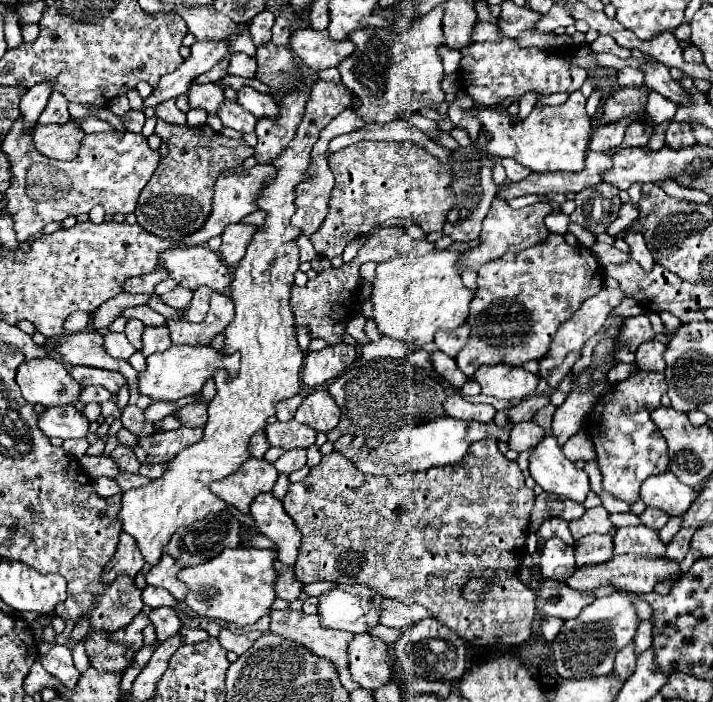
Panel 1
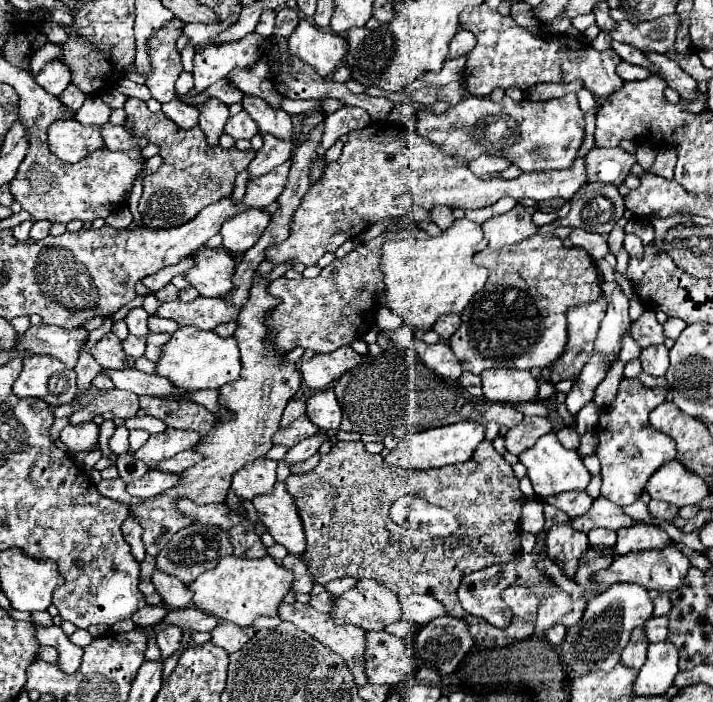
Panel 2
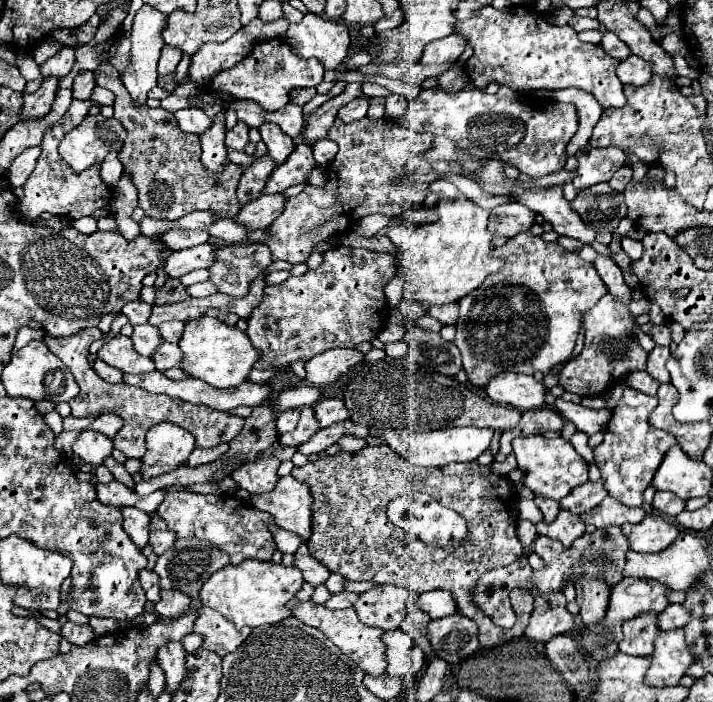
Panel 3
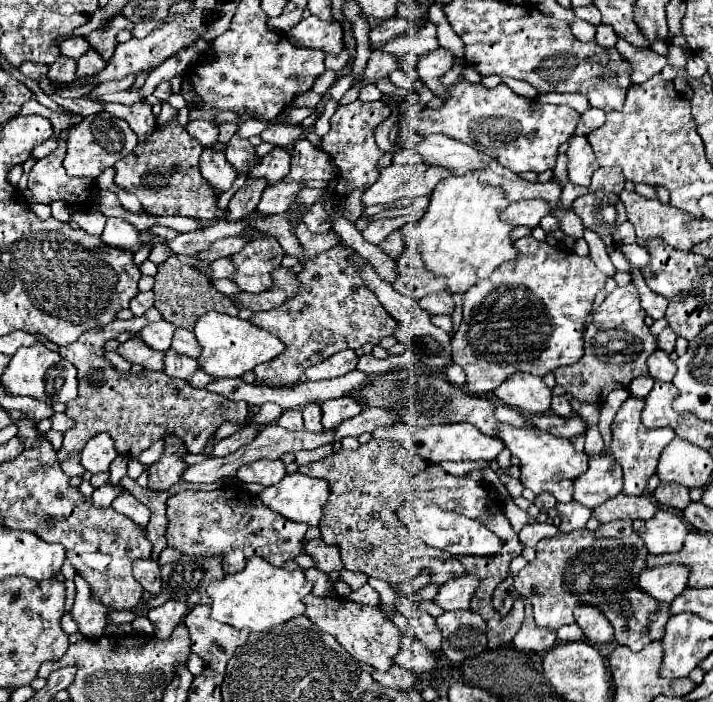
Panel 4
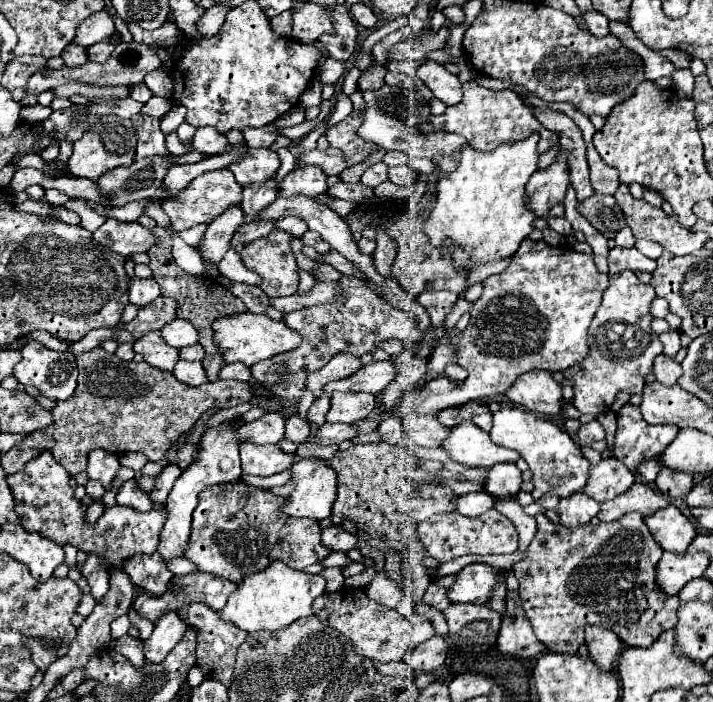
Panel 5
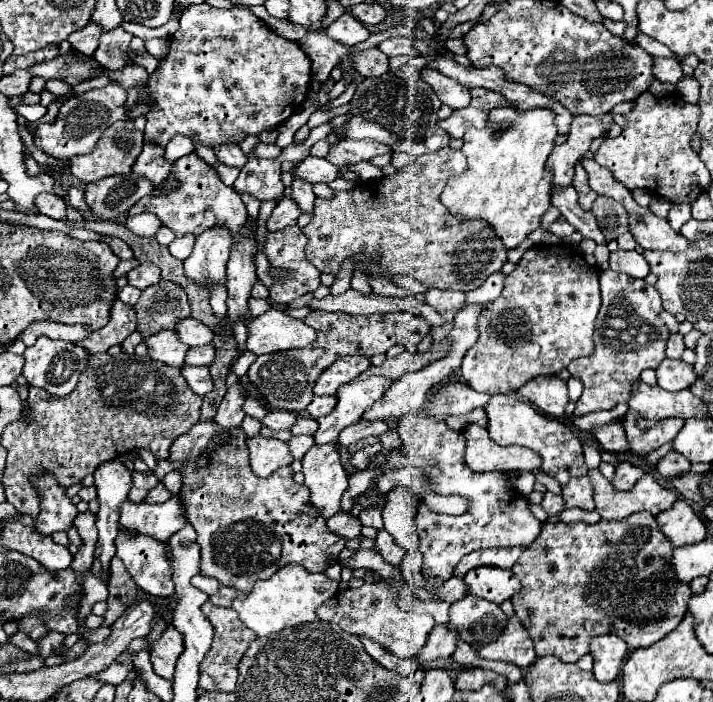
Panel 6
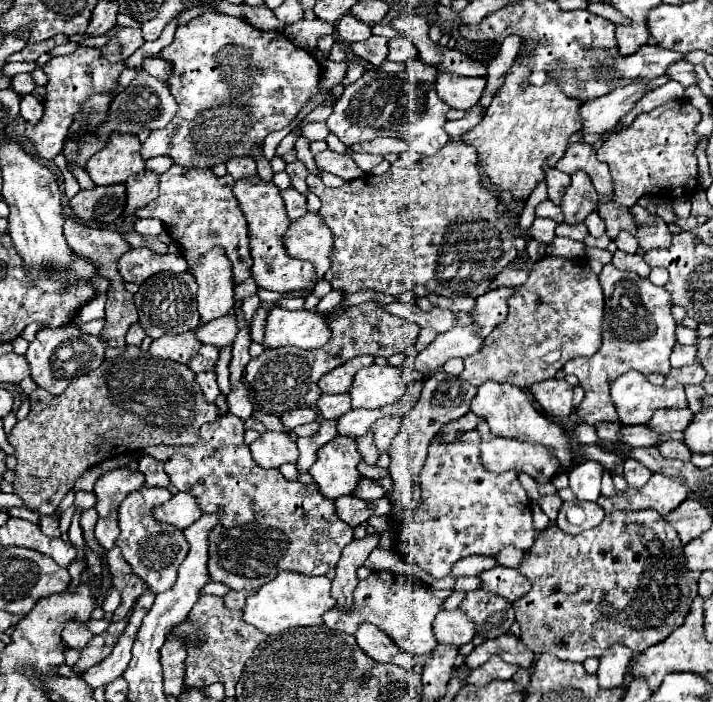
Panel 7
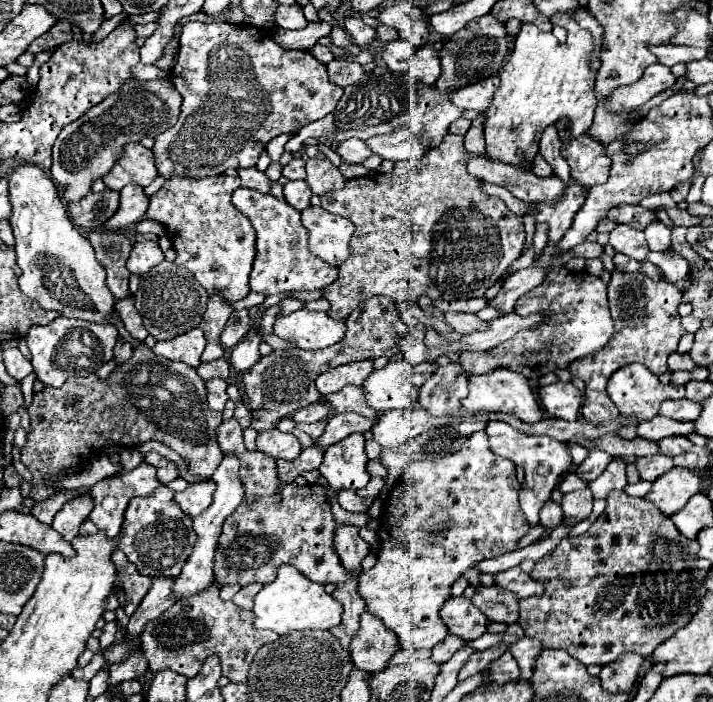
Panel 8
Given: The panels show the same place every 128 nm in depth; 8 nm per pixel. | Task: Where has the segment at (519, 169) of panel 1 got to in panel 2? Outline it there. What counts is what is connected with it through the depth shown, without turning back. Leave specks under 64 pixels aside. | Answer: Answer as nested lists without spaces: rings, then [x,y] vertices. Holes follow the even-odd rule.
[[[478,156],[476,160],[470,162],[470,170],[476,176],[488,176],[492,172],[500,172],[504,168],[508,168],[508,160],[500,160],[498,156]]]

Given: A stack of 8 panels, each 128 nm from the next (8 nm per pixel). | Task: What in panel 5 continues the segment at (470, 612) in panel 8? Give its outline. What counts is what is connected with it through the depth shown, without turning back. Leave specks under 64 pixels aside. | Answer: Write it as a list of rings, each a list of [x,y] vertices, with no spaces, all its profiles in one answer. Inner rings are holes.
[[[432,636],[430,640],[422,642],[420,646],[412,648],[406,652],[404,660],[410,664],[410,668],[420,674],[420,672],[432,672],[438,666],[442,666],[446,662],[446,656],[450,652],[450,646],[446,642],[446,638],[442,636]]]

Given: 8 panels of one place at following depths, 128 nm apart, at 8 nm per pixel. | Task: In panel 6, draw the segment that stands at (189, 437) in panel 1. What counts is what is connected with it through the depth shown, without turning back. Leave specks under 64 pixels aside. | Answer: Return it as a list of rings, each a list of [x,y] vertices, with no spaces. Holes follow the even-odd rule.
[[[160,482],[156,488],[152,488],[152,490],[148,492],[148,496],[146,496],[144,502],[166,502],[170,496],[172,496],[172,494],[170,494],[170,492],[164,488],[164,484]]]

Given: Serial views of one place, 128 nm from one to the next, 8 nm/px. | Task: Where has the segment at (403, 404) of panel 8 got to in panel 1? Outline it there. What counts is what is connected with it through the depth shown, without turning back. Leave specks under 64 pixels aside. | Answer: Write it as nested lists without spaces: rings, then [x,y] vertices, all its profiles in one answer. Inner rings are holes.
[[[316,390],[304,398],[294,418],[312,426],[318,432],[328,432],[338,424],[340,408],[336,406],[328,390]]]

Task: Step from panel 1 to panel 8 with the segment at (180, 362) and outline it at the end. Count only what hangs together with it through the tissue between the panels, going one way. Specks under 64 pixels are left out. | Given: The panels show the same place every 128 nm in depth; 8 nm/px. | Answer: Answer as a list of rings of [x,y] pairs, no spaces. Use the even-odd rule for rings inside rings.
[[[296,310],[288,316],[278,316],[274,322],[274,334],[296,344],[304,350],[328,348],[344,338],[346,324],[334,320],[328,312]]]

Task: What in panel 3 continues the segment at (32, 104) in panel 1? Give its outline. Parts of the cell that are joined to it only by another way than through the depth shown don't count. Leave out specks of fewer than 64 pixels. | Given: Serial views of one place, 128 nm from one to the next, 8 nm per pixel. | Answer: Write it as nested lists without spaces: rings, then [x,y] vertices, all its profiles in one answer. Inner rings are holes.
[[[64,46],[58,54],[54,54],[50,60],[46,60],[42,66],[40,66],[40,70],[42,70],[42,76],[66,76],[70,70],[72,70],[72,66],[74,66],[74,60],[76,60],[76,50],[74,48],[70,48],[70,46]]]

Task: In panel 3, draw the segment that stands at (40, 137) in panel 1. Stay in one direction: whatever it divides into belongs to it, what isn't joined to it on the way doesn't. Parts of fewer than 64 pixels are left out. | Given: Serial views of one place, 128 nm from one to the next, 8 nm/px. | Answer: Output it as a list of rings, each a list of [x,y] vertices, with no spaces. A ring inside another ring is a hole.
[[[86,116],[76,128],[72,128],[58,146],[64,162],[76,172],[84,172],[94,164],[102,164],[102,160],[110,152],[120,152],[124,146],[128,132],[116,118]]]

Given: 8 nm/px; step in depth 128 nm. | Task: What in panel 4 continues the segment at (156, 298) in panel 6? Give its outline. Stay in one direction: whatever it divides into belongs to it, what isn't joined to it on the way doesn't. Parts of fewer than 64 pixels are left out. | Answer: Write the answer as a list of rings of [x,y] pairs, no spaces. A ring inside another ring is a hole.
[[[150,308],[144,316],[132,320],[114,320],[108,326],[92,328],[76,340],[76,344],[60,348],[60,356],[66,356],[78,370],[78,398],[66,404],[66,416],[74,420],[74,426],[64,432],[62,448],[58,450],[58,460],[66,460],[70,456],[80,456],[84,444],[100,434],[106,432],[112,436],[118,454],[124,456],[138,456],[146,450],[152,442],[164,438],[168,432],[182,438],[188,446],[188,452],[202,452],[206,440],[212,432],[226,420],[230,422],[246,422],[248,418],[248,404],[244,400],[232,402],[222,394],[206,392],[204,388],[194,388],[184,380],[176,380],[166,376],[164,372],[144,370],[142,374],[120,374],[116,368],[108,364],[104,358],[104,344],[116,339],[121,332],[138,334],[144,326],[162,320],[162,314],[156,308]]]

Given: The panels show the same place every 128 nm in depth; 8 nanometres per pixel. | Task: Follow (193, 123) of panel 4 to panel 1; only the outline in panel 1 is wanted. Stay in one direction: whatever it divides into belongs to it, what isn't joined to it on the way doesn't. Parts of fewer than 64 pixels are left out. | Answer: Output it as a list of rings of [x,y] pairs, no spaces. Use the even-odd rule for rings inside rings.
[[[176,100],[160,102],[156,106],[156,116],[162,118],[162,120],[166,120],[168,124],[178,124],[178,126],[184,126],[186,124],[186,114],[182,110],[178,110]]]

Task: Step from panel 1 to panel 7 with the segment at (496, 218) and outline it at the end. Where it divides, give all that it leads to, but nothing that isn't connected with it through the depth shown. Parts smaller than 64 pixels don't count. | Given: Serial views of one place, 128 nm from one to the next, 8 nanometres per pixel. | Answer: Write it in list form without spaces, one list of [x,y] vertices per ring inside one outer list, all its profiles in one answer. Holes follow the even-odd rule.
[[[638,78],[628,86],[612,90],[606,96],[584,102],[584,110],[580,110],[580,114],[584,114],[582,140],[594,144],[598,140],[598,134],[614,128],[646,92],[650,92],[650,82]]]

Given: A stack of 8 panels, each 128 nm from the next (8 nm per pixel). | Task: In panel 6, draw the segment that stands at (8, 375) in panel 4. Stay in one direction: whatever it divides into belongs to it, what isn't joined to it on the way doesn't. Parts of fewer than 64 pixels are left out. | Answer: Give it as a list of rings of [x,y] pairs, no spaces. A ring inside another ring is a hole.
[[[40,336],[34,346],[26,348],[24,358],[26,358],[26,364],[24,364],[22,374],[26,376],[26,380],[30,382],[30,386],[44,388],[52,396],[66,396],[78,384],[80,374],[88,370],[88,358],[90,358],[90,354],[80,344],[64,342],[64,340],[52,340],[48,336]]]

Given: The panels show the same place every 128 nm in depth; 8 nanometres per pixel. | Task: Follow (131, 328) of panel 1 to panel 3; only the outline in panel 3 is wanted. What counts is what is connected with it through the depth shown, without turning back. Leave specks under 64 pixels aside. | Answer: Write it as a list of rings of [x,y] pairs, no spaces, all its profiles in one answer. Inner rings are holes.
[[[144,300],[130,302],[128,306],[124,306],[124,308],[122,308],[122,314],[130,320],[130,324],[132,324],[132,326],[136,326],[136,324],[144,324],[144,322],[148,320],[150,312],[152,312],[152,306],[150,306],[150,304],[146,304]]]

